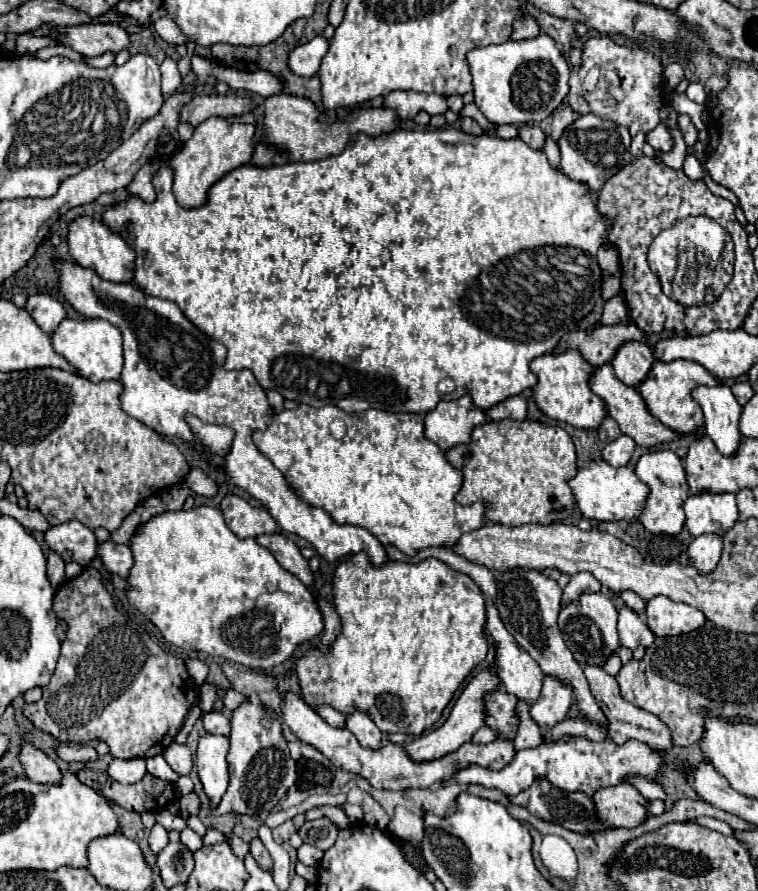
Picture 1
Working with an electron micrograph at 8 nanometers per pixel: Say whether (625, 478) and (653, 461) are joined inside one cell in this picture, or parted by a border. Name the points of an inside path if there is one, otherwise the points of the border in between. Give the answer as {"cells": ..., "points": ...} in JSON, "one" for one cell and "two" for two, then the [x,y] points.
{"cells":"two","points":[[633,469],[636,476],[646,484],[649,490],[637,521]]}

